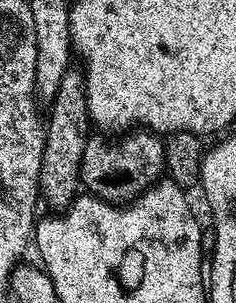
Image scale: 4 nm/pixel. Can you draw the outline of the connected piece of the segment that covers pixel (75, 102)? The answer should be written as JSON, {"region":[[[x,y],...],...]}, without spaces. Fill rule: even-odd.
{"region":[[[72,68],[65,72],[61,84],[57,84],[57,96],[49,103],[49,110],[51,115],[48,113],[45,118],[45,148],[41,156],[39,193],[42,201],[52,206],[52,211],[62,212],[81,193],[81,156],[85,152],[87,139],[93,134],[82,69]]]}

